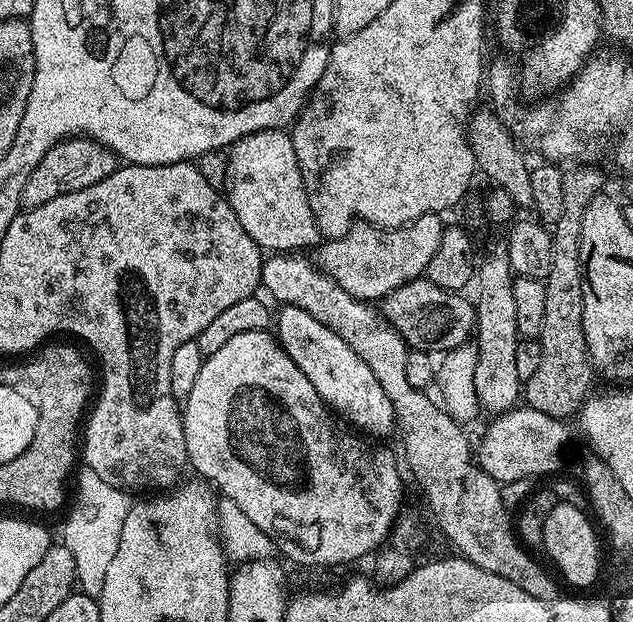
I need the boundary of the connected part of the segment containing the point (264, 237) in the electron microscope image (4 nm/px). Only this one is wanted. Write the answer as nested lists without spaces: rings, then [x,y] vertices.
[[[263,129],[246,134],[228,151],[225,195],[247,234],[267,252],[299,252],[322,242],[314,222],[309,198],[302,184],[301,169],[292,135],[284,129]]]

